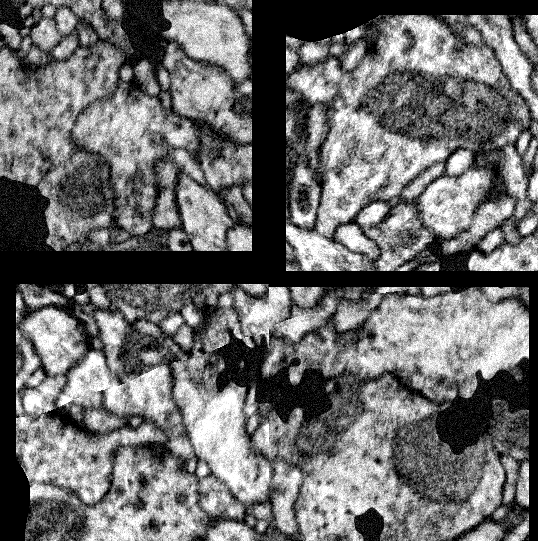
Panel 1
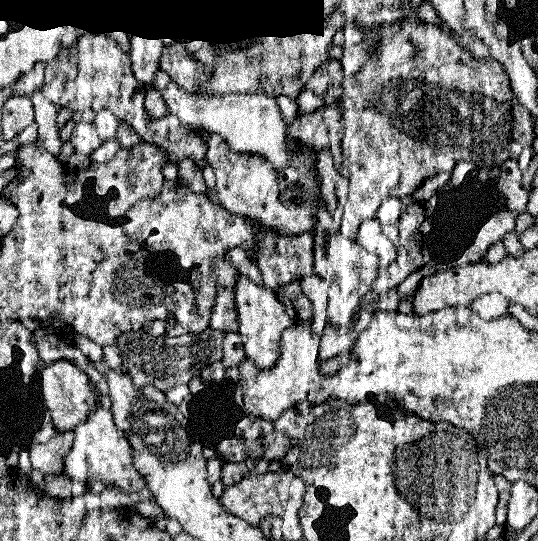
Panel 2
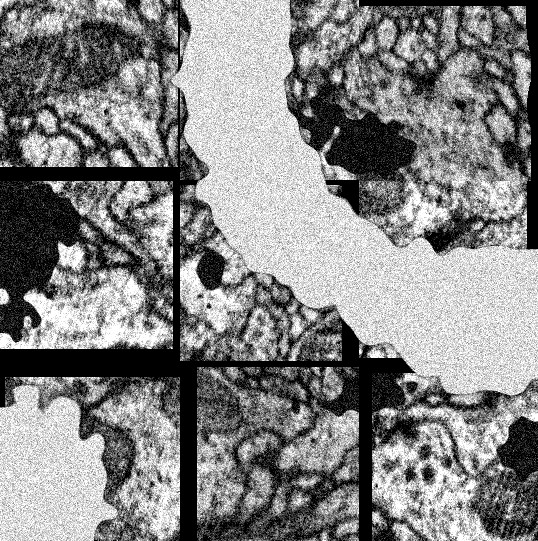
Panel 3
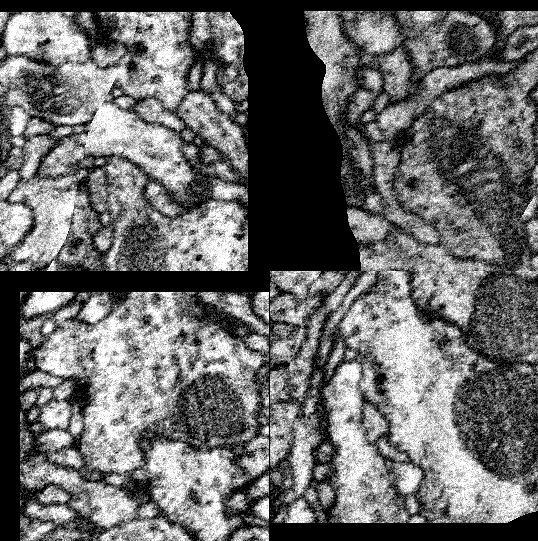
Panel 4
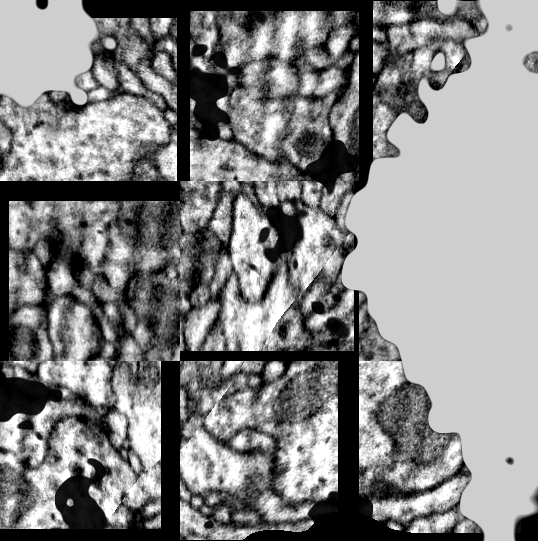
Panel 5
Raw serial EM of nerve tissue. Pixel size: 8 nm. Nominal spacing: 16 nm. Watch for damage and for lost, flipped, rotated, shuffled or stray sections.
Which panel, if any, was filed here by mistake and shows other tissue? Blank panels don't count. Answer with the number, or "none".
none

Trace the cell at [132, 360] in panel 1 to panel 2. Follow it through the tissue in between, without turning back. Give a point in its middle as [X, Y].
[169, 452]

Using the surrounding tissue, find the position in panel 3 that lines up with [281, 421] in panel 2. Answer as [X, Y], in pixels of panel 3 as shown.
[210, 333]

